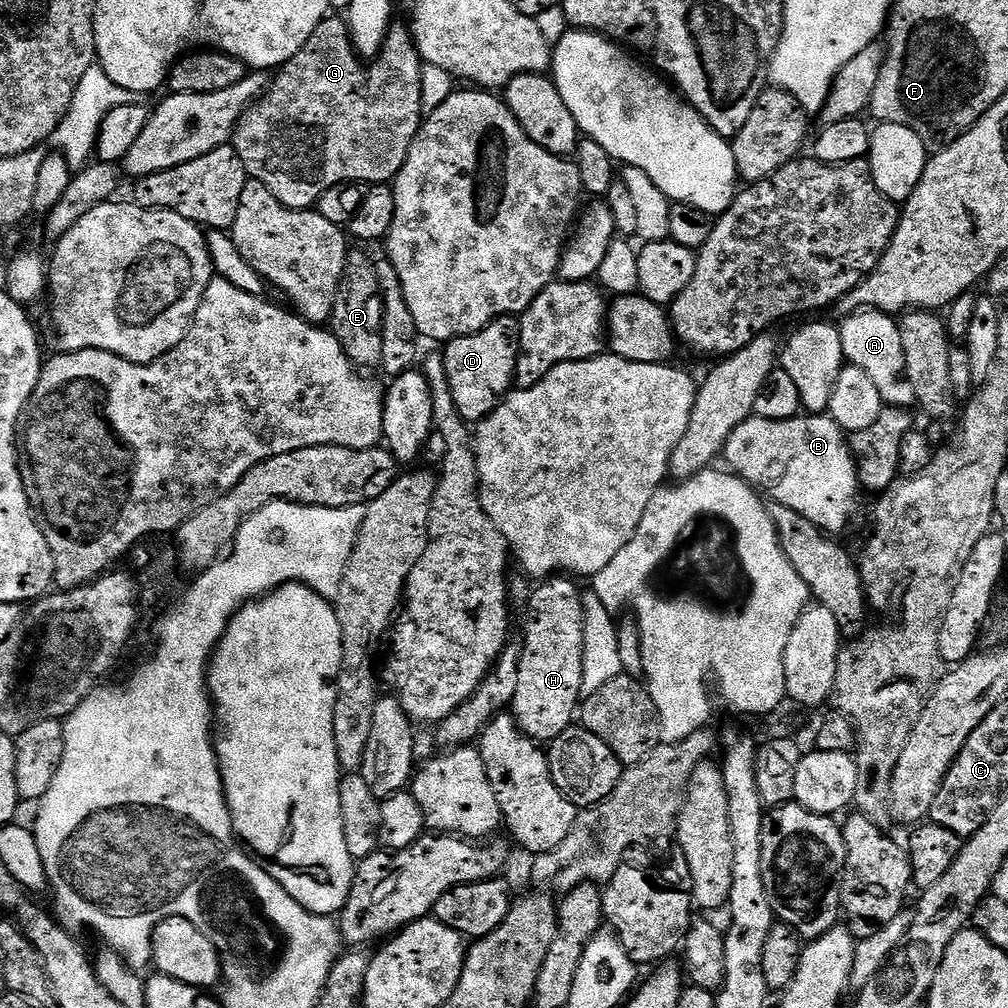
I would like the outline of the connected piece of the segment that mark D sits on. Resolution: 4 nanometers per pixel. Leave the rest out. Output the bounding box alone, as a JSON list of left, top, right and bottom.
[443,316,520,422]

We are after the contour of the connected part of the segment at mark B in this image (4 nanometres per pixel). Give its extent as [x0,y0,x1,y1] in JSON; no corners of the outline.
[722,414,862,534]

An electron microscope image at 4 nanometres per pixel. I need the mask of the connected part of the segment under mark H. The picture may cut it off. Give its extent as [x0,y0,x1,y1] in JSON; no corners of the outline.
[510,574,584,742]

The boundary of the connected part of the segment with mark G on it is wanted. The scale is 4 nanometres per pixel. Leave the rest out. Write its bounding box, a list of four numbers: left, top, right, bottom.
[230,19,422,209]

